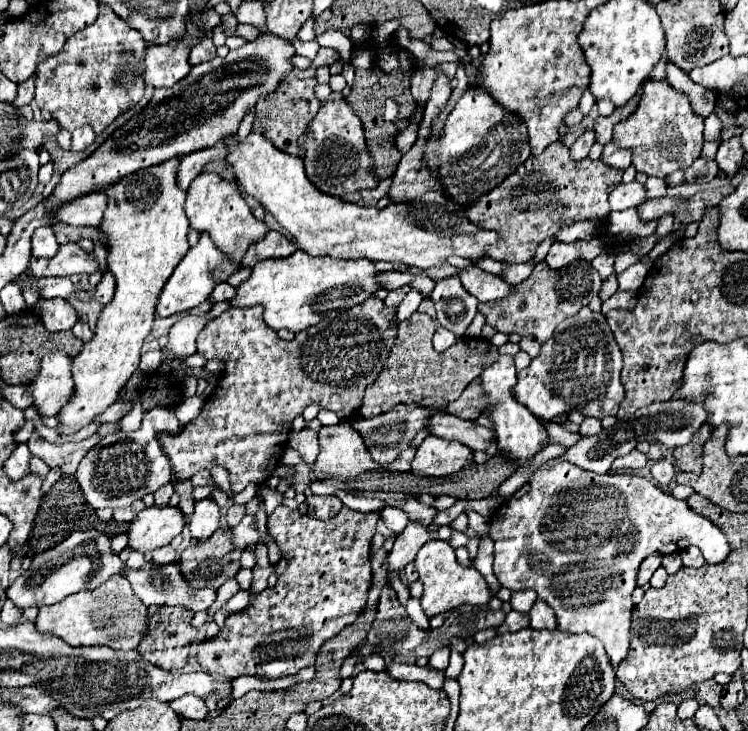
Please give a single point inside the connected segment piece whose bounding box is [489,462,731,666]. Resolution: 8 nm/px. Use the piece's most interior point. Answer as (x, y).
(577, 538)

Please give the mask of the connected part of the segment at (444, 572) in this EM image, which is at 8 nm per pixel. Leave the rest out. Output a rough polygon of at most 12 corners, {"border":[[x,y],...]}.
{"border":[[445,540],[415,556],[427,616],[493,598],[473,566]]}

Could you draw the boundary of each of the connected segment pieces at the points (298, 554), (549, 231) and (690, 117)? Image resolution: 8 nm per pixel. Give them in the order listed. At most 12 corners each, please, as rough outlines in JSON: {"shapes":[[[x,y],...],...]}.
{"shapes":[[[283,504],[273,588],[195,646],[203,672],[313,666],[371,586],[377,512]],[[563,142],[467,206],[503,236],[487,256],[527,262],[581,220],[603,224],[623,172]],[[667,80],[643,84],[613,130],[633,166],[665,178],[701,154],[703,118]]]}

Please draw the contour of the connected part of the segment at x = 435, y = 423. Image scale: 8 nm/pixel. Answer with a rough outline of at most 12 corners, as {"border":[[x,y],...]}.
{"border":[[435,412],[431,434],[487,450],[493,430]]}

